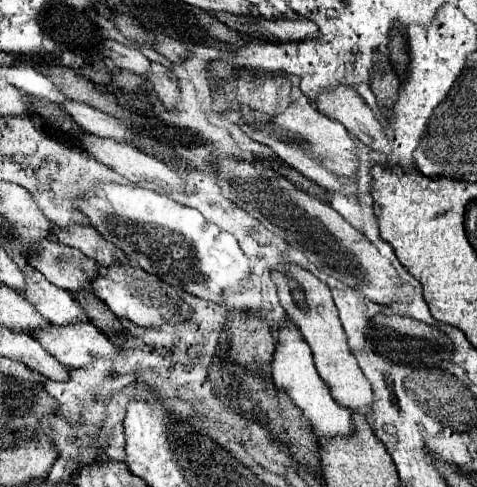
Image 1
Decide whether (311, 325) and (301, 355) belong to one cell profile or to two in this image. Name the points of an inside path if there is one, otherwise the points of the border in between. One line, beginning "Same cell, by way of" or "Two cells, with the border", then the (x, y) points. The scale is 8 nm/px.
Two cells, with the border (288, 319), (298, 327), (304, 340), (312, 349), (316, 370), (322, 377), (322, 380), (326, 382), (327, 387), (330, 387), (332, 396), (335, 399)

